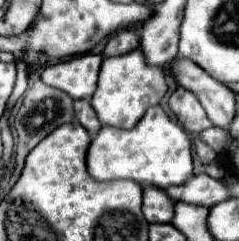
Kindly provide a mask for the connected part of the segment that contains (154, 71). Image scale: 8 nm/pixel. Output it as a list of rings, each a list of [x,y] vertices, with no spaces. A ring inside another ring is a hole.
[[[134,49],[134,53],[126,53],[126,57],[108,57],[102,61],[98,75],[98,89],[92,95],[90,103],[102,121],[102,125],[112,125],[118,129],[132,129],[148,107],[158,105],[166,95],[166,79],[158,65],[148,65],[142,49]]]

